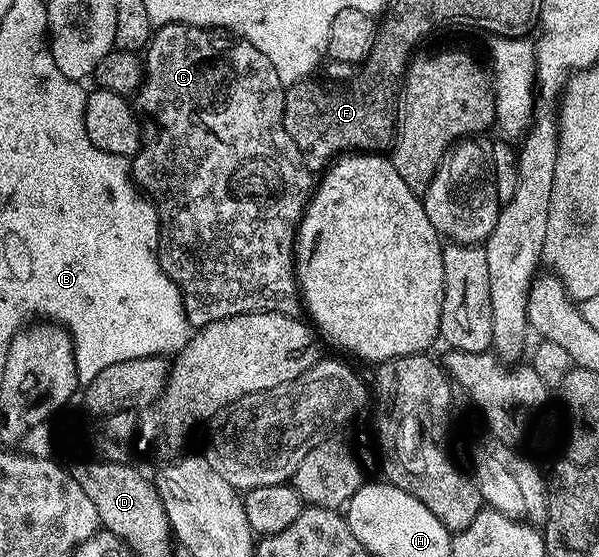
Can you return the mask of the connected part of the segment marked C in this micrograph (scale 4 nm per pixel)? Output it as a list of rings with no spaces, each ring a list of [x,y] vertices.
[[[161,24],[152,31],[151,42],[145,49],[147,61],[142,64],[140,57],[133,52],[112,50],[101,58],[93,73],[94,83],[98,87],[109,90],[124,98],[139,88],[139,104],[137,112],[141,117],[143,141],[139,151],[130,161],[131,178],[136,185],[153,201],[159,212],[159,247],[157,255],[163,273],[179,286],[183,293],[183,309],[192,329],[198,330],[225,318],[233,318],[237,314],[253,314],[254,312],[276,312],[286,316],[298,317],[301,312],[299,281],[295,275],[295,237],[303,211],[311,199],[313,191],[313,173],[305,166],[297,146],[293,146],[293,138],[283,125],[284,85],[279,83],[273,70],[273,62],[248,42],[234,34],[224,34],[219,30],[198,28],[188,24]]]

